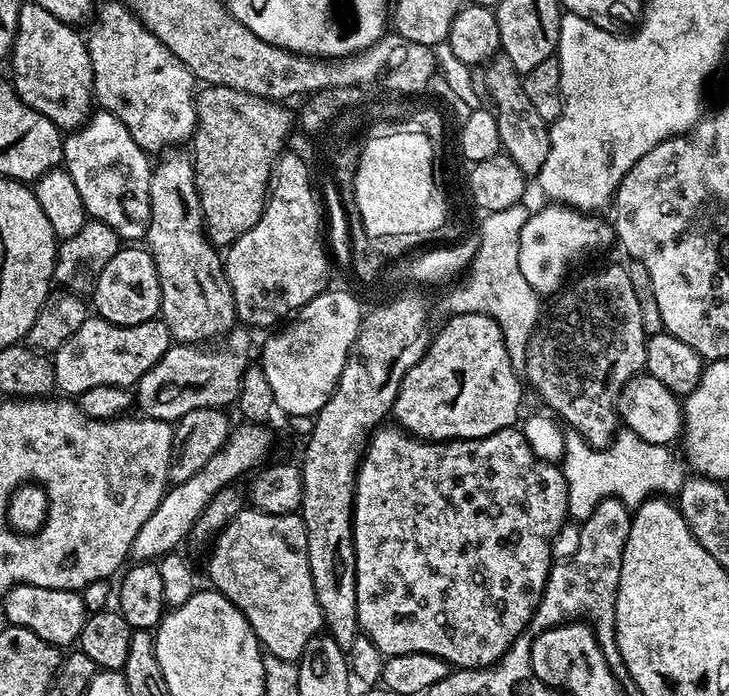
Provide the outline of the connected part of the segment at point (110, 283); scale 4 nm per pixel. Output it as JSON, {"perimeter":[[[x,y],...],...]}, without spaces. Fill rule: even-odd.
{"perimeter":[[[122,246],[118,254],[106,262],[102,274],[98,274],[96,286],[90,293],[90,304],[101,320],[118,326],[138,326],[160,316],[161,298],[160,279],[152,253],[144,246]]]}

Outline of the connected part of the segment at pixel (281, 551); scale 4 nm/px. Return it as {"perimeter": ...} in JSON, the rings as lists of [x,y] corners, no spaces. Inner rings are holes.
{"perimeter":[[[243,510],[215,537],[208,556],[211,587],[222,593],[250,622],[263,651],[282,660],[299,661],[310,638],[321,635],[324,615],[314,594],[314,578],[310,578],[308,543],[303,519],[299,515],[275,516],[255,510]]]}

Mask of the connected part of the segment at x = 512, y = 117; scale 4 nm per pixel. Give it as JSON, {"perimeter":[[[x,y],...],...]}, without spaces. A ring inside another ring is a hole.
{"perimeter":[[[493,56],[486,65],[485,74],[488,99],[496,114],[503,155],[518,162],[518,170],[522,170],[525,178],[539,177],[542,166],[546,166],[546,154],[550,150],[549,121],[534,111],[530,98],[526,98],[523,75],[514,68],[514,62],[508,56]]]}

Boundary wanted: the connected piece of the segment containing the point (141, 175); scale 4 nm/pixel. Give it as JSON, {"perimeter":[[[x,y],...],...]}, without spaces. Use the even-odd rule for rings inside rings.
{"perimeter":[[[93,111],[79,128],[69,131],[64,136],[62,164],[70,178],[74,178],[74,186],[78,186],[78,194],[82,194],[84,211],[91,219],[110,226],[124,242],[140,242],[147,237],[153,165],[149,153],[134,142],[130,130],[126,130],[114,114]]]}

